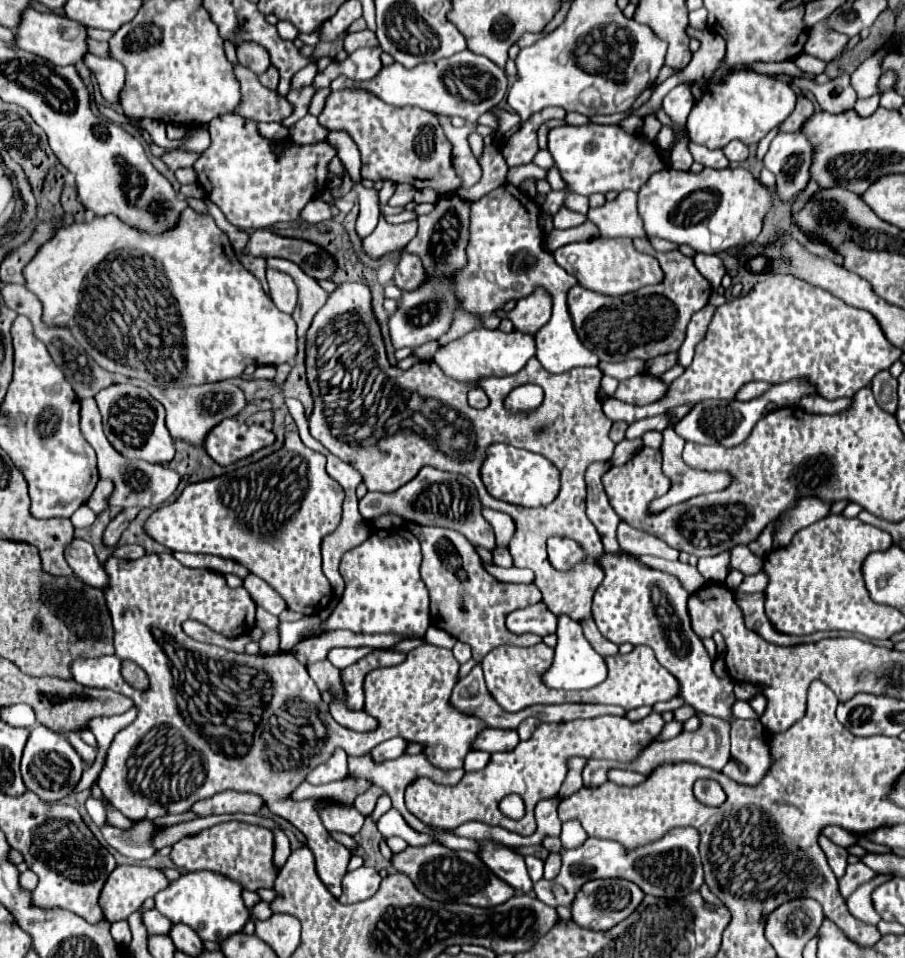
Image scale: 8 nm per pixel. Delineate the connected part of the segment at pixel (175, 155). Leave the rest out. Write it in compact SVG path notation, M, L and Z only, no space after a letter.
M173 150L161 157L171 171L182 169L182 167L192 167L200 155L192 151Z

